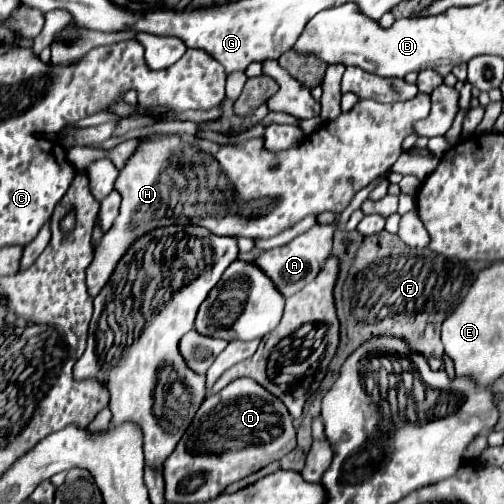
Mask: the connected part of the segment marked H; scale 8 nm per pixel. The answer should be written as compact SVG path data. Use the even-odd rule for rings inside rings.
M417 93L411 101L383 105L377 101L359 101L351 111L341 113L337 119L321 125L313 135L305 137L299 147L271 153L265 149L261 139L251 139L245 145L217 145L195 135L163 135L145 137L145 141L135 151L133 159L119 171L115 189L121 193L121 213L113 227L103 235L95 257L87 267L87 287L89 295L97 297L101 289L111 279L121 255L129 249L133 239L147 235L157 227L167 227L191 219L191 223L201 219L201 227L207 227L215 235L269 239L283 229L299 223L307 215L319 215L323 211L341 213L349 199L363 187L367 187L375 177L385 173L403 153L403 141L413 133L413 123L429 115L431 99L427 93Z

